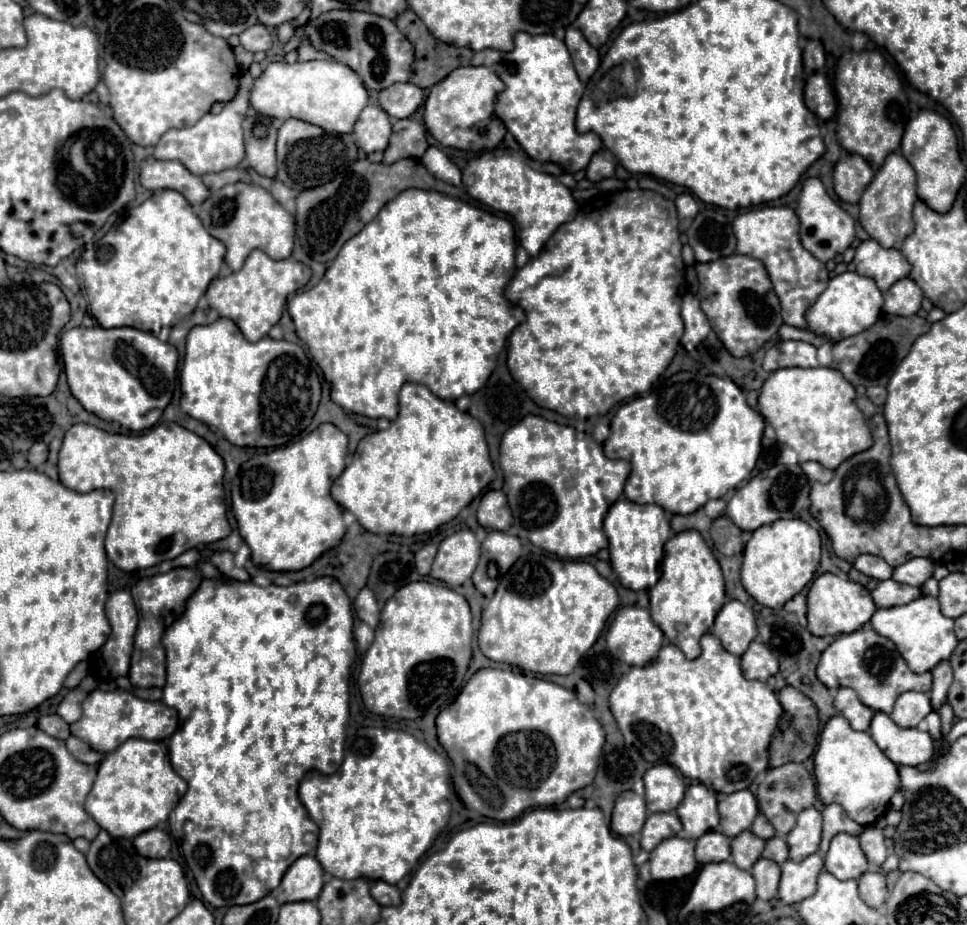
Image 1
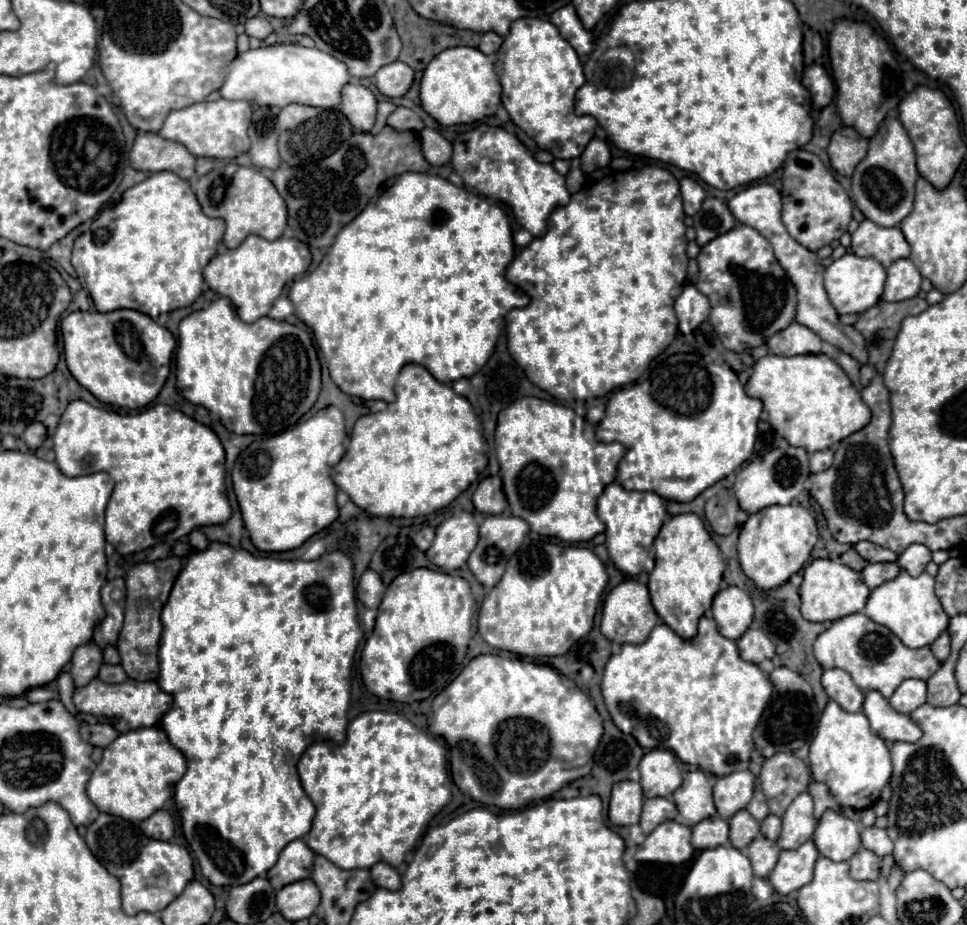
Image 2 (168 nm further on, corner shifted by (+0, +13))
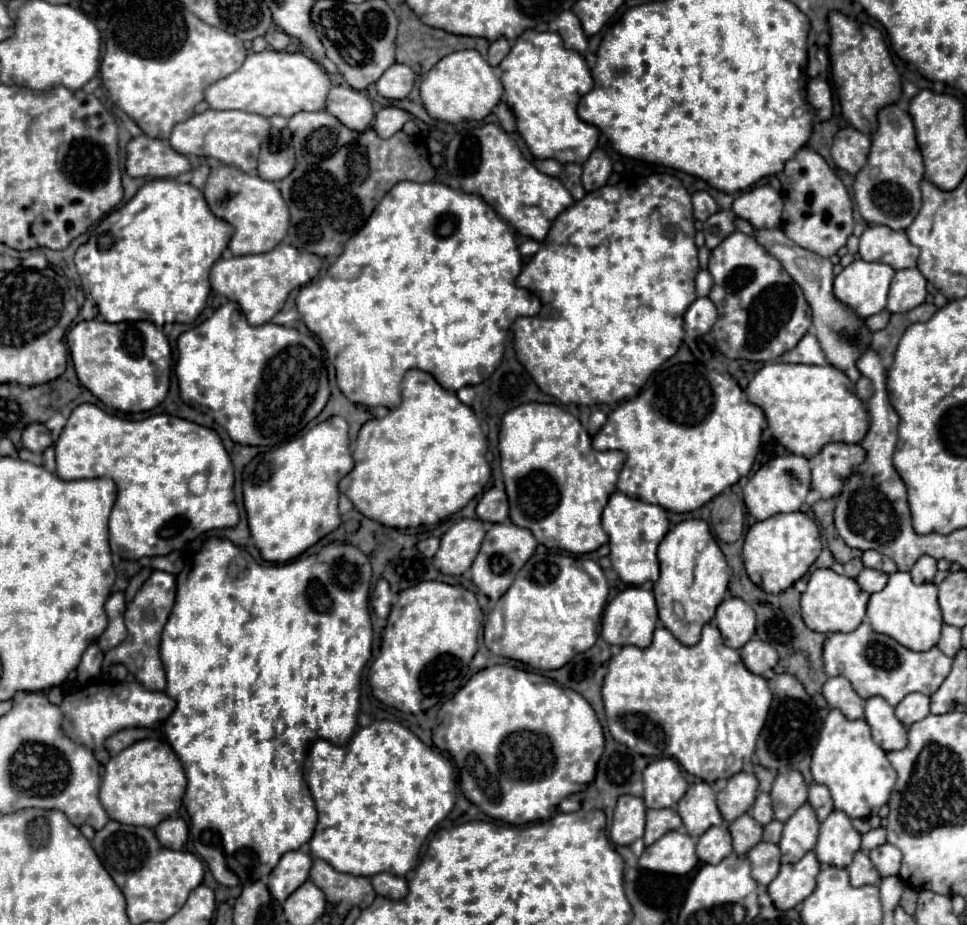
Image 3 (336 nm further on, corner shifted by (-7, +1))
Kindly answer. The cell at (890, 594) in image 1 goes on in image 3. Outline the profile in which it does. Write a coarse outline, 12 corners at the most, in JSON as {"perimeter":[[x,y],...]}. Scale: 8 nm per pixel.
{"perimeter":[[863,568],[855,580],[865,592],[883,590],[889,574]]}

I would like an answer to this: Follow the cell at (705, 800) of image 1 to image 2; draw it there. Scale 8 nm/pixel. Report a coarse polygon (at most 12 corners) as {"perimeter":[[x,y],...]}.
{"perimeter":[[702,770],[686,774],[674,802],[688,826],[716,816]]}

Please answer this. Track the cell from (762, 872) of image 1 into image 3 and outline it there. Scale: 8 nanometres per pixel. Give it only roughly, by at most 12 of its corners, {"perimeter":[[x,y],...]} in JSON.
{"perimeter":[[759,842],[747,852],[763,886],[779,872],[779,846]]}

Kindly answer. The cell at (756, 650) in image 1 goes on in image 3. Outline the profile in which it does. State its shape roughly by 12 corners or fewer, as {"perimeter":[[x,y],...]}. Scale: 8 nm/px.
{"perimeter":[[749,640],[739,650],[747,670],[759,676],[777,666],[775,648]]}

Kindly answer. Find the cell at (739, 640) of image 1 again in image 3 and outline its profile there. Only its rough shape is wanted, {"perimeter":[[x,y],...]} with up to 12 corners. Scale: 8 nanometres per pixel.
{"perimeter":[[741,598],[723,600],[715,624],[729,648],[755,634],[755,610]]}

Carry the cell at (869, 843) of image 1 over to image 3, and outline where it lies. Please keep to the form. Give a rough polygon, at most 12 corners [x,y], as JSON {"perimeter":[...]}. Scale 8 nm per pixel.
{"perimeter":[[881,844],[871,850],[871,862],[881,878],[897,876],[899,848]]}

